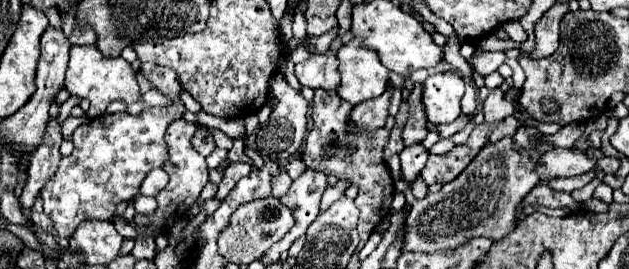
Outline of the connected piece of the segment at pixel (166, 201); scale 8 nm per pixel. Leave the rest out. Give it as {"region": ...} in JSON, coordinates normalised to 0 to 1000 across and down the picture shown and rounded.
{"region":[[[280,442],[270,457],[267,487],[264,487],[264,539],[267,539],[267,591],[258,613],[258,628],[270,651],[267,688],[248,725],[248,784],[242,799],[213,799],[216,836],[229,836],[238,859],[248,866],[264,866],[277,829],[296,814],[299,784],[305,777],[305,762],[315,747],[318,710],[324,703],[324,688],[331,680],[331,621],[324,599],[324,576],[318,576],[308,539],[305,539],[305,509],[312,494],[312,472],[293,442]]]}

